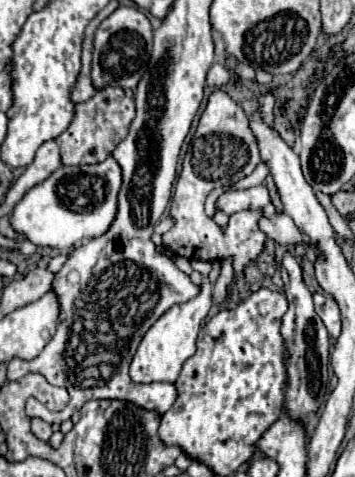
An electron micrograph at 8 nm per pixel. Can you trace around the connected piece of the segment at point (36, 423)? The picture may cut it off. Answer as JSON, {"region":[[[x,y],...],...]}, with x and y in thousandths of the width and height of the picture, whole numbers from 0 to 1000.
{"region":[[[90,878],[90,908],[118,920],[118,925],[141,925],[146,916],[146,891],[118,883],[118,878]]]}

